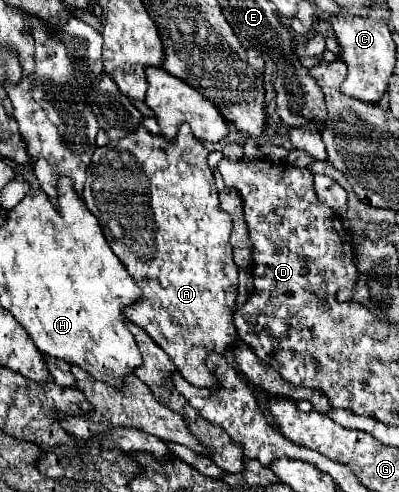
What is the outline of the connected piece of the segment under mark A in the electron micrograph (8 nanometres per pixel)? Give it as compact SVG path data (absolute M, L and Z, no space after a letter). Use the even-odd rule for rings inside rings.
M186 123L180 125L174 141L166 141L160 135L156 137L140 127L96 149L82 189L82 199L100 221L110 249L142 289L142 301L126 307L124 315L170 355L182 377L194 387L216 387L216 379L204 359L214 349L222 353L226 347L232 347L236 339L232 309L236 301L238 267L232 261L232 245L228 241L232 217L218 207L218 189L206 161L208 149L202 141L194 139Z

